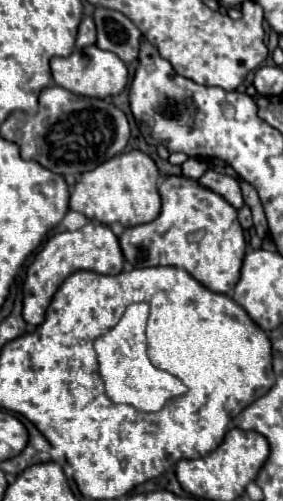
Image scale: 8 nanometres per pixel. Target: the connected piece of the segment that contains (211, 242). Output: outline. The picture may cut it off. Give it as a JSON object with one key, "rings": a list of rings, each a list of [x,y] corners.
{"rings":[[[165,177],[159,185],[159,193],[159,217],[151,223],[129,227],[121,235],[119,243],[125,259],[133,267],[183,267],[215,293],[233,291],[239,281],[241,263],[247,251],[245,235],[237,221],[237,209],[231,207],[221,195],[187,177]]]}

